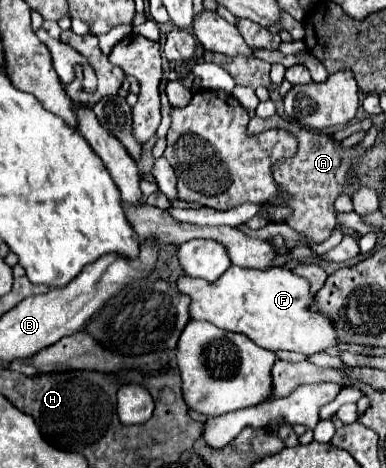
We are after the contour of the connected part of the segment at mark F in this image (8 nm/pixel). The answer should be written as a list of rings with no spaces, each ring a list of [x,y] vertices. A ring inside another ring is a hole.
[[[231,265],[227,273],[223,273],[213,283],[181,273],[175,285],[183,295],[191,297],[191,319],[209,321],[219,329],[243,333],[263,349],[299,351],[313,355],[331,345],[339,345],[341,349],[349,349],[351,353],[363,353],[361,345],[345,345],[337,341],[331,321],[315,311],[309,283],[303,277],[293,275],[287,267],[271,267],[267,271],[259,271]]]

